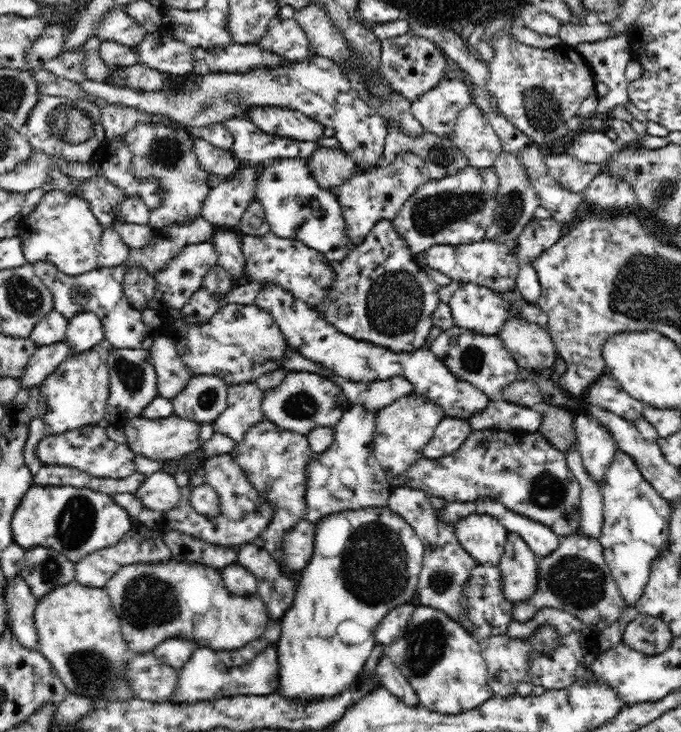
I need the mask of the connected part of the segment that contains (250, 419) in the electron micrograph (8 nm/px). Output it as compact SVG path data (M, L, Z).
M280 368L262 374L254 382L229 386L227 408L212 423L214 432L230 437L236 444L240 443L250 428L266 420L261 408L264 392L276 388L284 380L286 373L286 369Z

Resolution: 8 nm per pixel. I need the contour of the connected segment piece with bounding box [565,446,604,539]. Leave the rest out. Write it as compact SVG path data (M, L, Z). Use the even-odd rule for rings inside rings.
M578 446L566 452L570 471L580 485L580 526L578 533L592 539L599 539L603 527L603 500L599 482L595 482L583 466Z

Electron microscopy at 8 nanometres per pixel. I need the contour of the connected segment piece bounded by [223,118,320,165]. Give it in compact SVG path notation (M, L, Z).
M229 118L223 125L233 136L230 151L236 159L246 164L255 165L284 158L307 160L320 147L316 141L299 141L268 134L247 118Z

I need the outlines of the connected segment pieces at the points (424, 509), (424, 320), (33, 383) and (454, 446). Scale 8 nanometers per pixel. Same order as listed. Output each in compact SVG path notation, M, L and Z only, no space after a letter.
M397 487L390 492L387 500L387 507L401 518L406 520L415 530L416 535L424 545L424 555L422 557L422 569L419 573L419 579L416 587L416 593L419 604L430 606L441 610L446 616L449 616L454 622L468 631L468 634L474 635L472 623L466 617L466 611L462 607L462 592L464 584L468 582L472 568L478 562L472 558L464 549L456 537L455 525L444 523L438 517L437 508L432 506L429 501L429 495L418 489L408 487Z
M379 220L365 239L354 246L344 260L334 263L333 268L336 278L328 298L318 306L310 304L310 307L316 309L328 323L354 339L364 340L392 352L412 352L424 347L434 327L434 310L441 302L438 299L440 286L418 265L416 255L406 247L393 221Z
M66 341L38 347L24 368L24 374L18 378L22 388L37 387L63 360L71 355L70 345Z
M445 417L437 424L432 439L422 450L422 457L433 459L451 455L460 448L472 432L473 429L467 421Z

